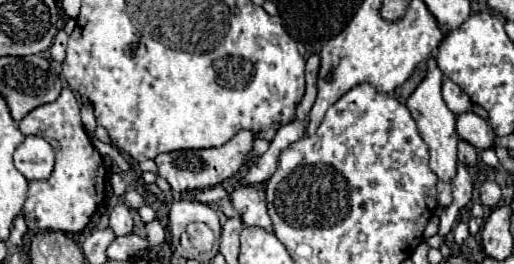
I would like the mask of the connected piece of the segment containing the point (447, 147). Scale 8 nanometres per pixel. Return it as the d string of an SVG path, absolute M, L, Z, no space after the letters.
M429 59L429 73L427 77L421 81L421 85L415 89L415 93L407 99L407 109L411 113L411 117L417 123L419 135L423 137L423 141L429 145L429 153L431 153L431 171L437 175L437 203L439 209L445 209L453 203L453 189L451 183L457 175L457 133L455 133L455 113L451 113L441 97L441 81L443 81L443 73L439 71L435 59Z

